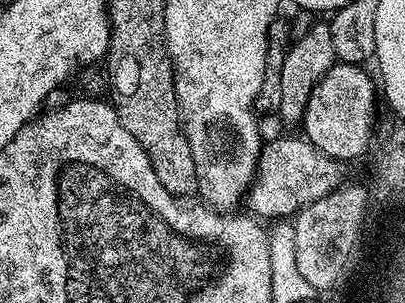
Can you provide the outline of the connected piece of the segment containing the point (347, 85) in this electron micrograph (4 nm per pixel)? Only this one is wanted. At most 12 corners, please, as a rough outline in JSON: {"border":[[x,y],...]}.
{"border":[[335,61],[312,88],[300,130],[349,164],[371,149],[380,90]]}

